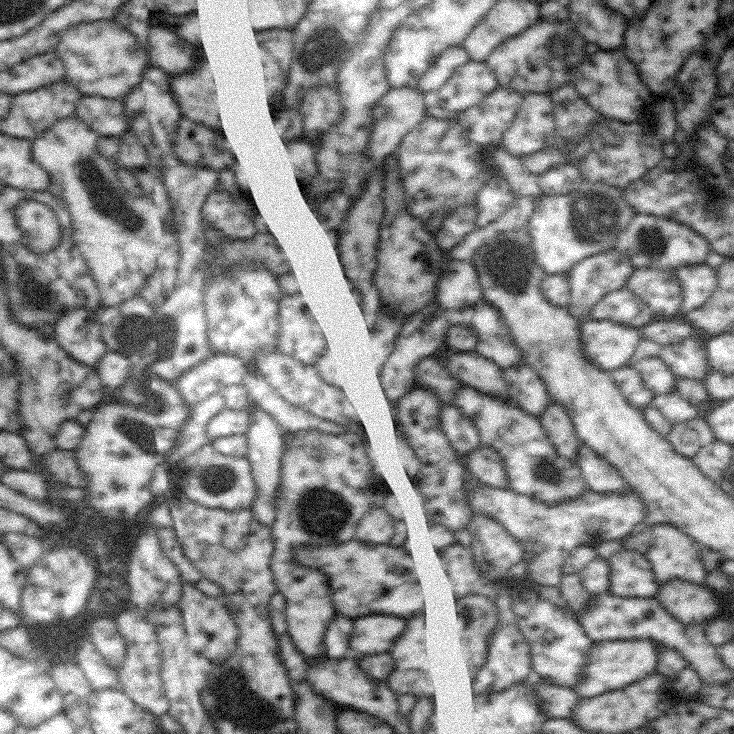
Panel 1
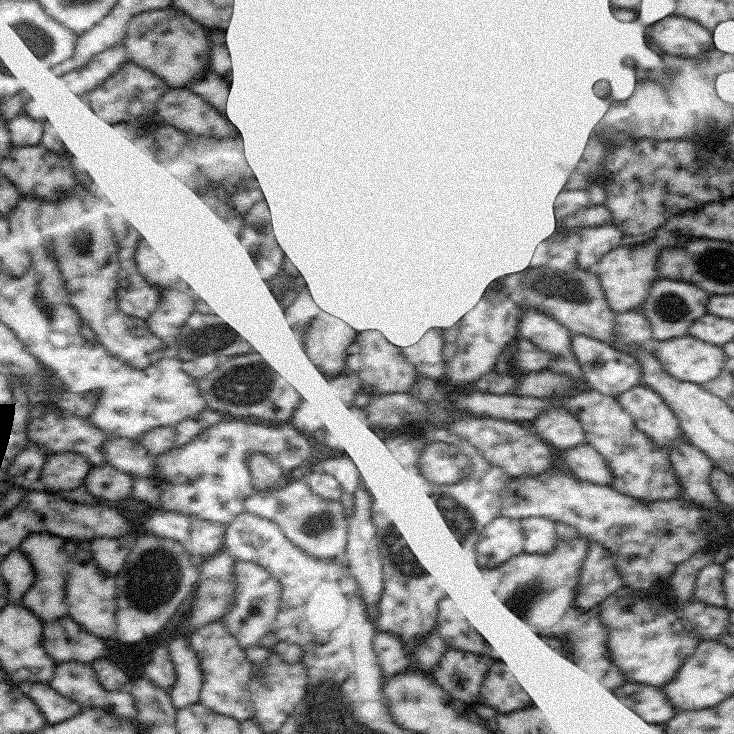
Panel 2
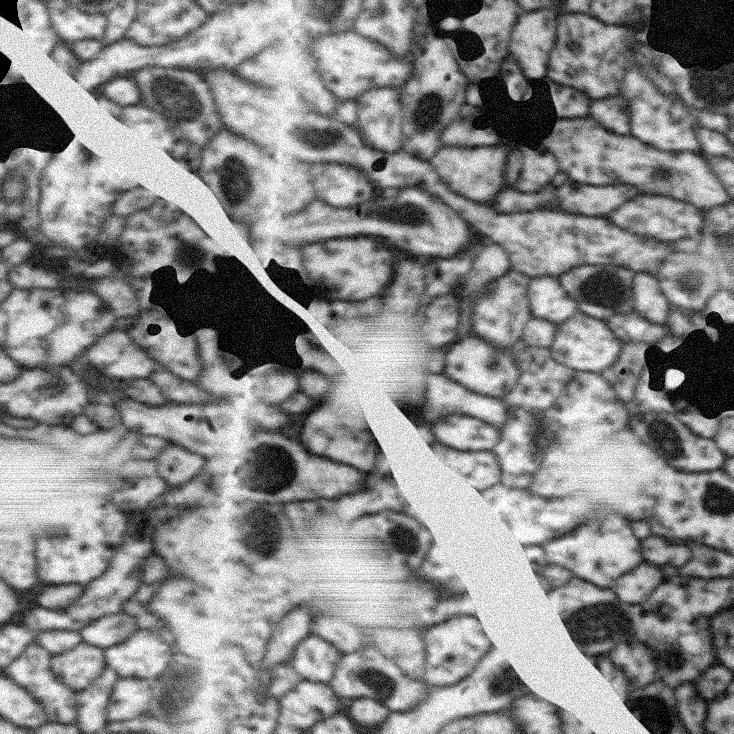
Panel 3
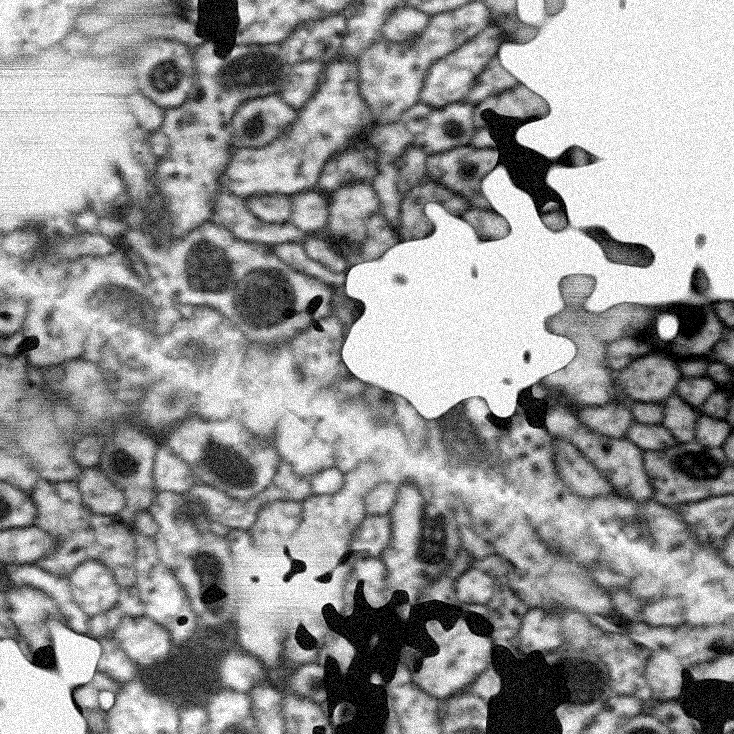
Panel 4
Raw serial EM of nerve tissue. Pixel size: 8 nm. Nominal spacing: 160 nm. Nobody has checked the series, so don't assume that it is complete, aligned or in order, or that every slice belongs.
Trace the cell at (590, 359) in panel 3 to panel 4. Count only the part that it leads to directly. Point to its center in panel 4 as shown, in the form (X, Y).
(654, 379)

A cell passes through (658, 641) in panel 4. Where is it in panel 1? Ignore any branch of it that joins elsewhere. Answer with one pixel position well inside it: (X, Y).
(611, 618)

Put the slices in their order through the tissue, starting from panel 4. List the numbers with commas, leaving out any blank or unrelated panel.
4, 1, 2, 3

